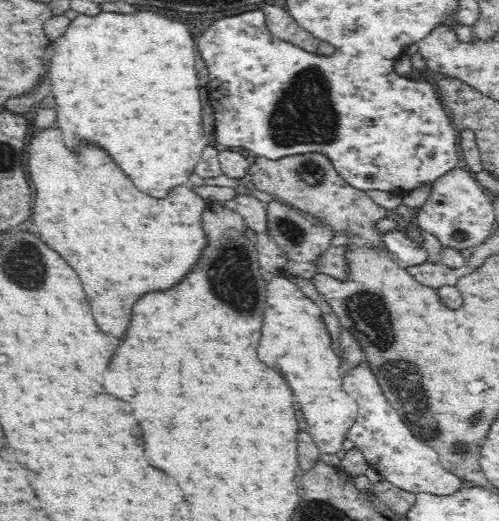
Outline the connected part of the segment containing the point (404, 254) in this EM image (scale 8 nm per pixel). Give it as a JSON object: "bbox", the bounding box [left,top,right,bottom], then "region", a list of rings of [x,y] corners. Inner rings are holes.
{"bbox":[382,232,427,267],"region":[[[384,232],[382,241],[397,262],[405,267],[418,266],[427,261],[427,251],[423,243],[409,238],[404,232]]]}

